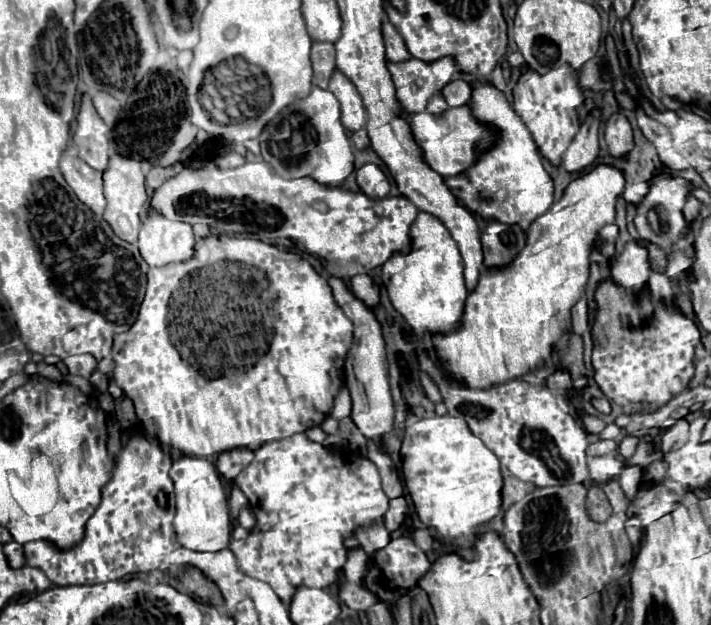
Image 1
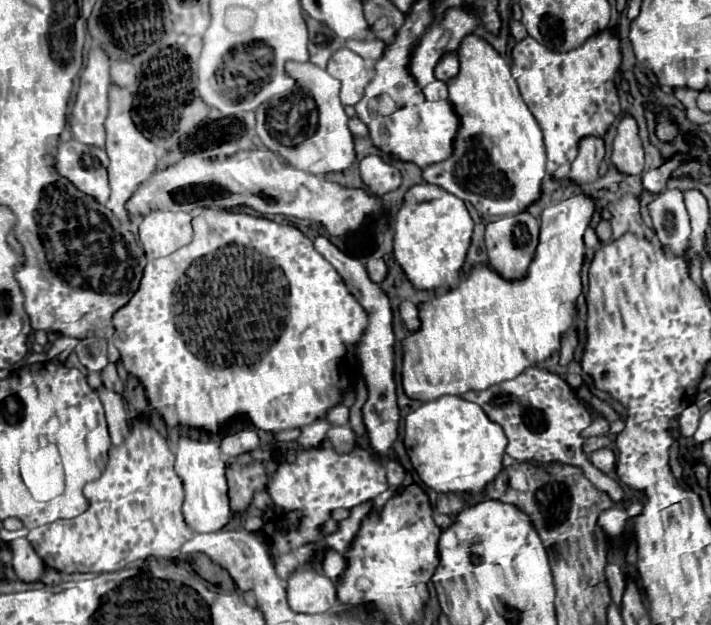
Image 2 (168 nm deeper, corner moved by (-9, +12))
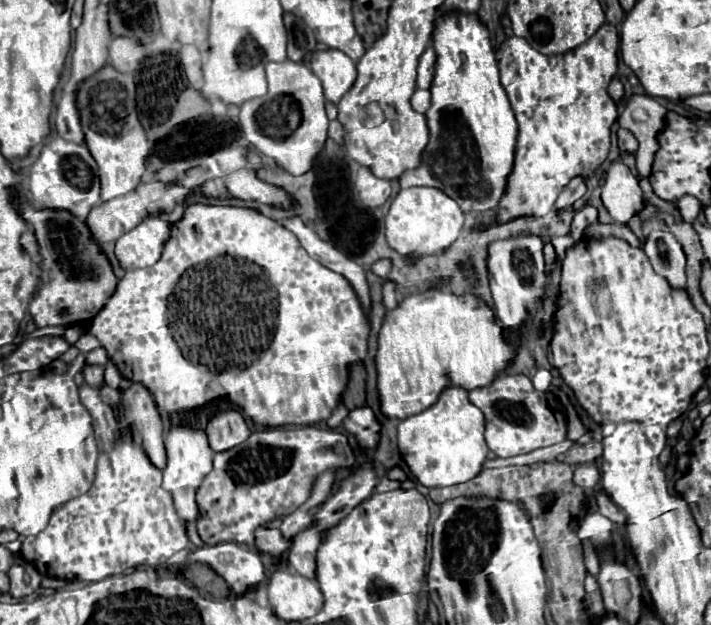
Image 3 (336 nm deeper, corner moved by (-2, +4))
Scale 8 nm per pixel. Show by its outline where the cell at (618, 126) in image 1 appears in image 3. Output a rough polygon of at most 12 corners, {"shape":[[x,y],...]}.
{"shape":[[619,160],[607,170],[601,200],[627,224],[645,206],[639,180]]}

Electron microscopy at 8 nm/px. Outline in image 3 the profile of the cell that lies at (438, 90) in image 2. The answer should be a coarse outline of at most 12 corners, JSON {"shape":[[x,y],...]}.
{"shape":[[417,88],[411,108],[425,114],[431,104],[429,90]]}

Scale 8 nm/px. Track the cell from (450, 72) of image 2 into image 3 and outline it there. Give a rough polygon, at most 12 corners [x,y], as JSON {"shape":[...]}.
{"shape":[[429,46],[417,68],[417,86],[429,88],[435,72],[435,50]]}

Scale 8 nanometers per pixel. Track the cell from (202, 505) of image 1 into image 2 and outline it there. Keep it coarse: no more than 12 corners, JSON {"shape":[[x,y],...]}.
{"shape":[[180,438],[184,520],[218,532],[232,520],[216,442]]}

